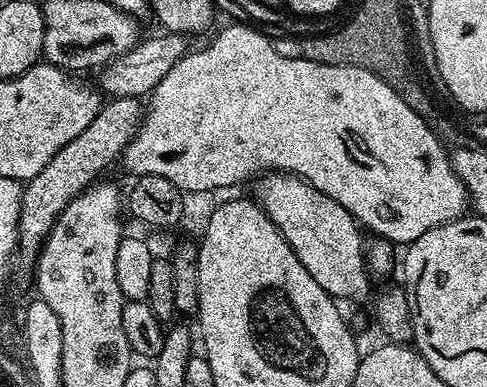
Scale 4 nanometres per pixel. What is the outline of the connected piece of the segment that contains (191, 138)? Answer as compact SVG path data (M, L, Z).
M231 23L228 26L228 29L221 30L208 43L207 49L199 49L196 53L195 50L188 51L177 63L173 63L169 75L165 75L149 95L145 105L145 116L135 136L128 141L126 149L121 154L122 160L127 160L128 167L135 172L135 175L161 175L173 182L184 194L190 195L190 193L211 193L214 189L227 189L238 181L250 182L272 171L291 173L294 177L305 179L313 187L317 187L317 191L329 195L329 199L337 199L337 203L341 203L345 211L352 213L364 230L372 229L377 233L375 235L378 238L399 247L410 245L412 241L425 235L425 231L455 221L468 212L467 189L463 186L463 181L457 175L455 168L451 166L449 149L442 145L444 142L440 134L432 130L428 118L422 117L415 111L389 83L377 75L363 72L361 66L318 65L306 61L304 57L285 59L284 56L277 55L273 40L268 34L260 33L258 29L252 29L250 25L242 23Z

